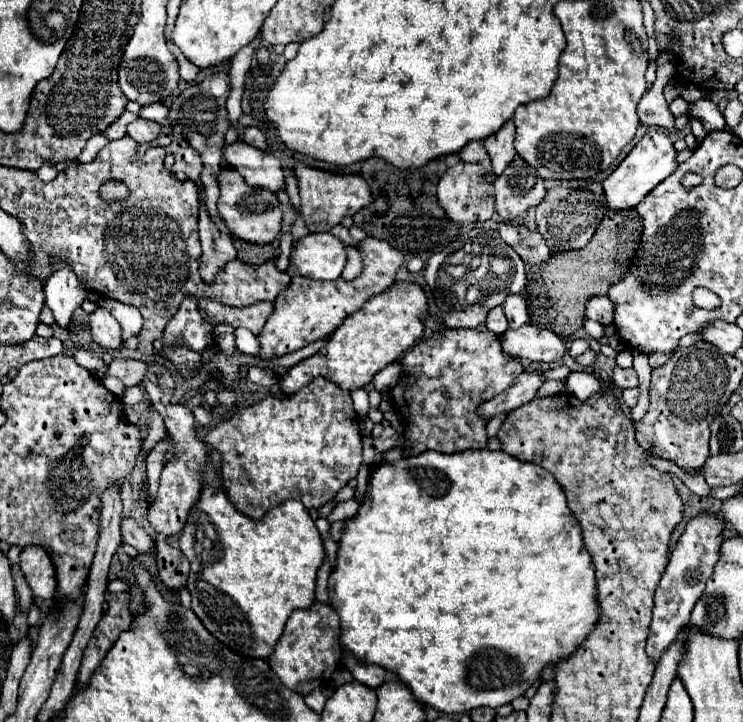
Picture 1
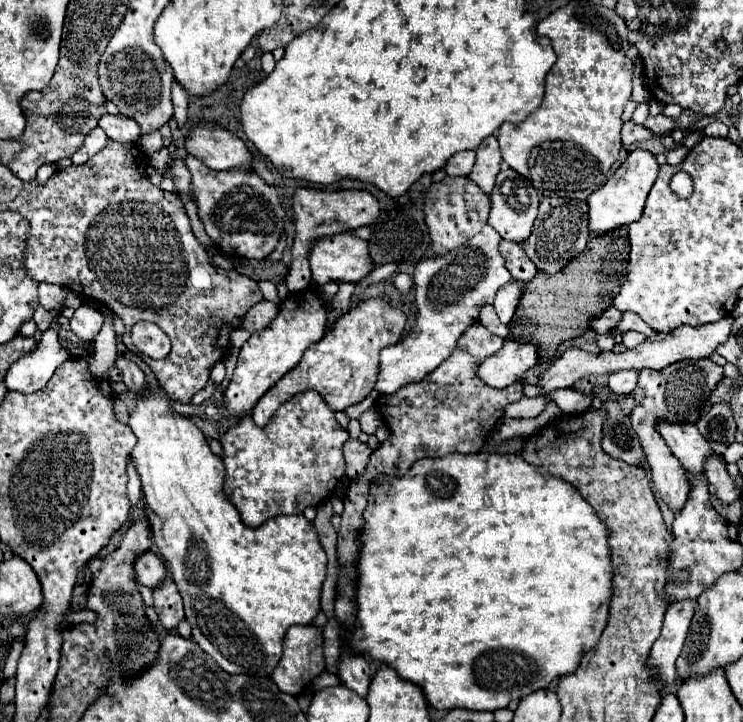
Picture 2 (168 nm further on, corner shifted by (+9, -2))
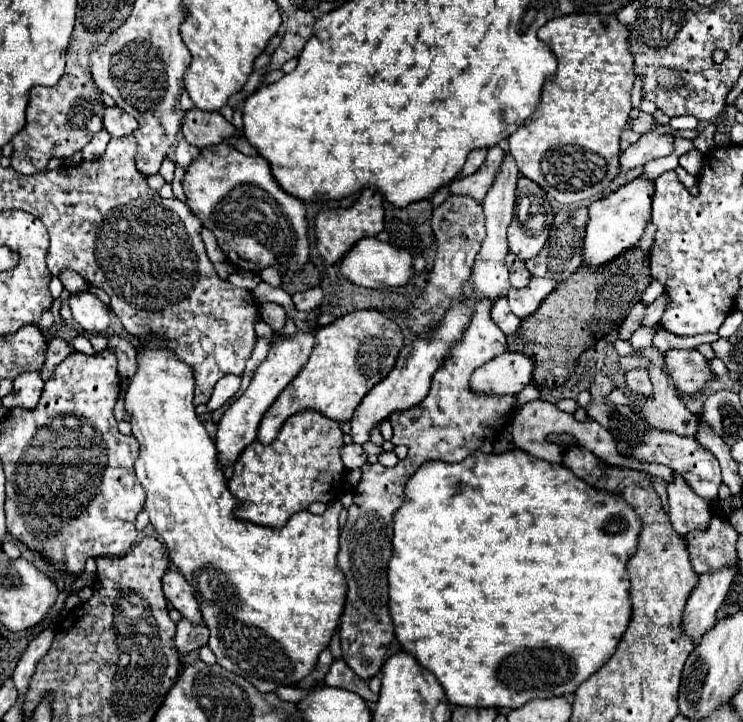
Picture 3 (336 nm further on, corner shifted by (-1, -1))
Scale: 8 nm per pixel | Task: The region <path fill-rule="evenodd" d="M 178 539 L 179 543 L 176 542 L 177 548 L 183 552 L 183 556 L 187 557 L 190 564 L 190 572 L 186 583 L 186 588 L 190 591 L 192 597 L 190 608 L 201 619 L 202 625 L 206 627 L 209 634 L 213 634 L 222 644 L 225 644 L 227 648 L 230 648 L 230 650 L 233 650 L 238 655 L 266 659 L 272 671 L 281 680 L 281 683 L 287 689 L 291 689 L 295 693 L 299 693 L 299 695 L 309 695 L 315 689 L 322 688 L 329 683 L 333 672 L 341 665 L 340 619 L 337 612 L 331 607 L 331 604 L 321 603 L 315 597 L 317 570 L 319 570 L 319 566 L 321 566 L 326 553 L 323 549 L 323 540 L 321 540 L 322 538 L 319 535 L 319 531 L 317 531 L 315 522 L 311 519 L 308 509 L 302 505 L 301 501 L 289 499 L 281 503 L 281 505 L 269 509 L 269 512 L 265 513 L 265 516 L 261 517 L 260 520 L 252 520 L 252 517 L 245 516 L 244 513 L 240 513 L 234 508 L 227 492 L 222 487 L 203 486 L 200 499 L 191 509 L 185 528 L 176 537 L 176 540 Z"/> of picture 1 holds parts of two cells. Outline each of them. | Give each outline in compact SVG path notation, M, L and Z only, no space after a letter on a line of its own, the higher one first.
M203 486L200 499L191 509L185 528L176 537L178 539L177 548L190 564L186 588L192 597L191 610L209 634L238 655L268 659L291 613L309 608L316 600L317 570L326 553L315 522L301 501L289 499L269 509L260 520L252 520L234 508L222 487Z
M313 600L307 609L296 609L289 616L281 638L266 661L281 683L299 693L309 695L329 683L333 672L341 665L340 619L331 604Z

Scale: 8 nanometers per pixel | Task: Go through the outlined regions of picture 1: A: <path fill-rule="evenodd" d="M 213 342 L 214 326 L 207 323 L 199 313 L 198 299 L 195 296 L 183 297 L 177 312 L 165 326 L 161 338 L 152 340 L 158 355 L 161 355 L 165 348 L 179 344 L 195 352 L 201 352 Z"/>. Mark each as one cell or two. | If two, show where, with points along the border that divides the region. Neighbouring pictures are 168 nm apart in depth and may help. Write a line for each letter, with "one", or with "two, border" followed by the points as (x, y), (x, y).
A: one

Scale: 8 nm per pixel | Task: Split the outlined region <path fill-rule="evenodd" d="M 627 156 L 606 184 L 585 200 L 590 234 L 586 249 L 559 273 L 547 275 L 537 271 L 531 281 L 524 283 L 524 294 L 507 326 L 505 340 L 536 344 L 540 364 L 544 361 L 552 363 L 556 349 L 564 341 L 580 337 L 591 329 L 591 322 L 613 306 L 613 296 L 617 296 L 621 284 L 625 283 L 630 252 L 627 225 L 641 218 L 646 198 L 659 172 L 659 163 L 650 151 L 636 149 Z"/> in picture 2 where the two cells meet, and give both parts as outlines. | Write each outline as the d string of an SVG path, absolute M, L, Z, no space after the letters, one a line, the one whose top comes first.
M636 149L627 155L624 163L617 171L610 175L605 185L593 191L585 200L588 204L589 234L605 235L609 231L639 221L646 198L650 194L652 185L656 182L659 163L654 154L645 149Z
M627 226L617 227L605 235L591 234L586 249L559 273L547 275L537 271L531 281L524 283L524 294L507 326L505 340L536 344L540 364L544 361L552 363L556 349L564 341L580 337L584 331L591 329L595 318L613 306L613 296L619 293L628 273L629 252Z

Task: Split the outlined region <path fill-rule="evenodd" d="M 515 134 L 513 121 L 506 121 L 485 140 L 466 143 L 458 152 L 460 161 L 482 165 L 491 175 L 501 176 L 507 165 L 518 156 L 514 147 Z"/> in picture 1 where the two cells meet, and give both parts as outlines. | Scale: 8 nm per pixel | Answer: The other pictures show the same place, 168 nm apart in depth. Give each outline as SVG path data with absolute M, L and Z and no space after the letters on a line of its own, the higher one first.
M509 120L497 132L482 140L492 162L491 175L501 176L507 165L513 161L515 156L518 156L514 147L515 134L515 124Z
M471 141L466 143L464 147L458 152L460 161L476 163L485 167L485 170L491 172L492 162L490 161L489 152L483 146L482 141Z

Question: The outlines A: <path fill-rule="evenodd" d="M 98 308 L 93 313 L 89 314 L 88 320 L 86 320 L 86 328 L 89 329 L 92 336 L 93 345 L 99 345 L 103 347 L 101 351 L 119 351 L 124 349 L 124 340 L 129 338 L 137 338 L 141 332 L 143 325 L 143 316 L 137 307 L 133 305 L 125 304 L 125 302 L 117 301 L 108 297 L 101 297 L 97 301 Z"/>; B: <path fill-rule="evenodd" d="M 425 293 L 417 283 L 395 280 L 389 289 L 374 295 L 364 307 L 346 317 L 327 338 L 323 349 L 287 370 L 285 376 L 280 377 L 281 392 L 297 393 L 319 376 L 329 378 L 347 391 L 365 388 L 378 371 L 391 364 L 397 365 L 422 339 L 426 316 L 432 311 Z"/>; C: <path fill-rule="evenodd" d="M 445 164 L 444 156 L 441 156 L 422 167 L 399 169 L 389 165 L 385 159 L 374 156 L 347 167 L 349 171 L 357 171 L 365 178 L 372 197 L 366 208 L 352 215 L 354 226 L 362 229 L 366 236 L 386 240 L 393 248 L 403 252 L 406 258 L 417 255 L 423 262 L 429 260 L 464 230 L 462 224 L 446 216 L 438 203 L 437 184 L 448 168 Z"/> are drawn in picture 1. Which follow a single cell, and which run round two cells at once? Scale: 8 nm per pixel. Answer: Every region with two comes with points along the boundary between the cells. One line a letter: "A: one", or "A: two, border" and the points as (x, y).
A: two, border (98, 307), (105, 307), (108, 310), (118, 323), (121, 336), (124, 339)
B: one
C: one

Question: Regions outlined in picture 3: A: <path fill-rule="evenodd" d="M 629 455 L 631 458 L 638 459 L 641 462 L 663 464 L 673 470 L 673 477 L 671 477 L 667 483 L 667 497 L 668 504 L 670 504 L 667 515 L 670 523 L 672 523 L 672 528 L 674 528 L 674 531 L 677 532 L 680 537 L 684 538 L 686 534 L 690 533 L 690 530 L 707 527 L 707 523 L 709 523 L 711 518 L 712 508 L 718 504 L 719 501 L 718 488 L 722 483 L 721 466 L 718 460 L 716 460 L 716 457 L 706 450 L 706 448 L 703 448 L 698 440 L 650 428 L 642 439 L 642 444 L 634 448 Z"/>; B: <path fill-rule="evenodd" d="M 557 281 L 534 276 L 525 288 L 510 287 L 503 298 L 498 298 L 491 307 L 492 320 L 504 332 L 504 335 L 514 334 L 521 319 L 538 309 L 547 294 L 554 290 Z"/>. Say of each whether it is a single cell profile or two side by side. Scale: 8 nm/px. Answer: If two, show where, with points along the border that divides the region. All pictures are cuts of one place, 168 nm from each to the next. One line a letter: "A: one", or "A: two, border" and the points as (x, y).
A: two, border (673, 473), (678, 473), (695, 493), (712, 506)
B: two, border (506, 296), (508, 307), (520, 319)

